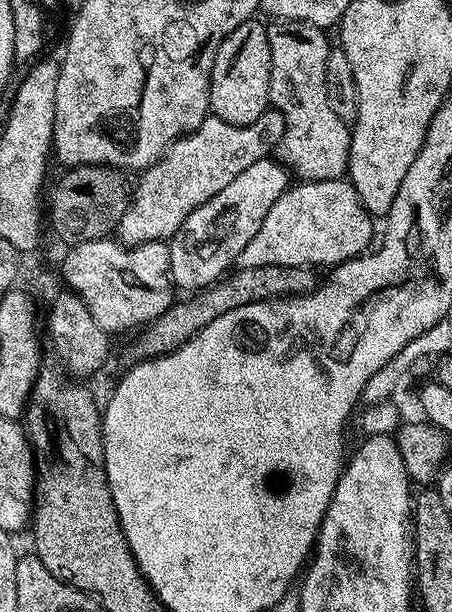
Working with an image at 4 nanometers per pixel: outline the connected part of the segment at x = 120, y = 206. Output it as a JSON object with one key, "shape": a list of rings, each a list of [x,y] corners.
{"shape":[[[74,165],[64,172],[53,194],[47,197],[48,224],[50,221],[54,231],[68,243],[108,238],[129,206],[131,185],[125,182],[126,174],[108,165]]]}

